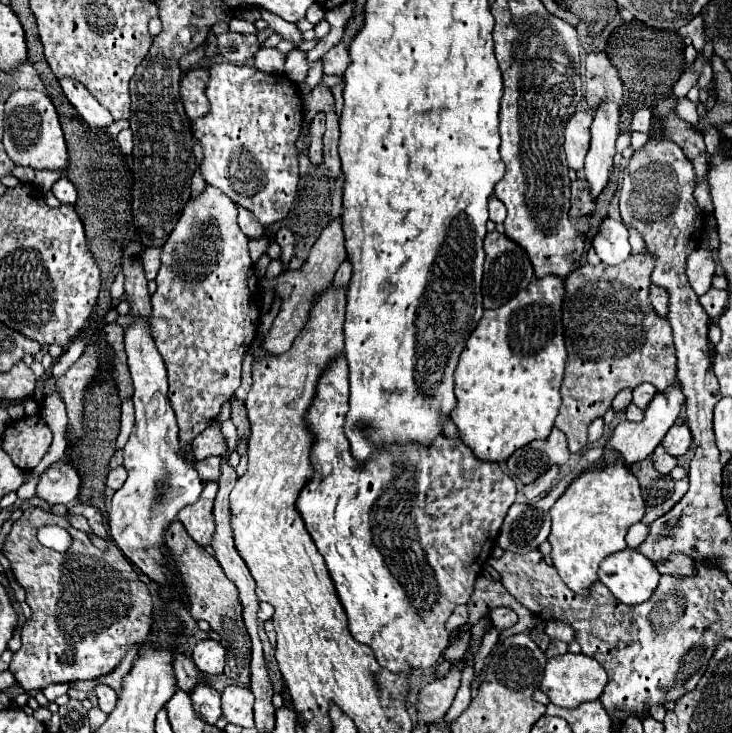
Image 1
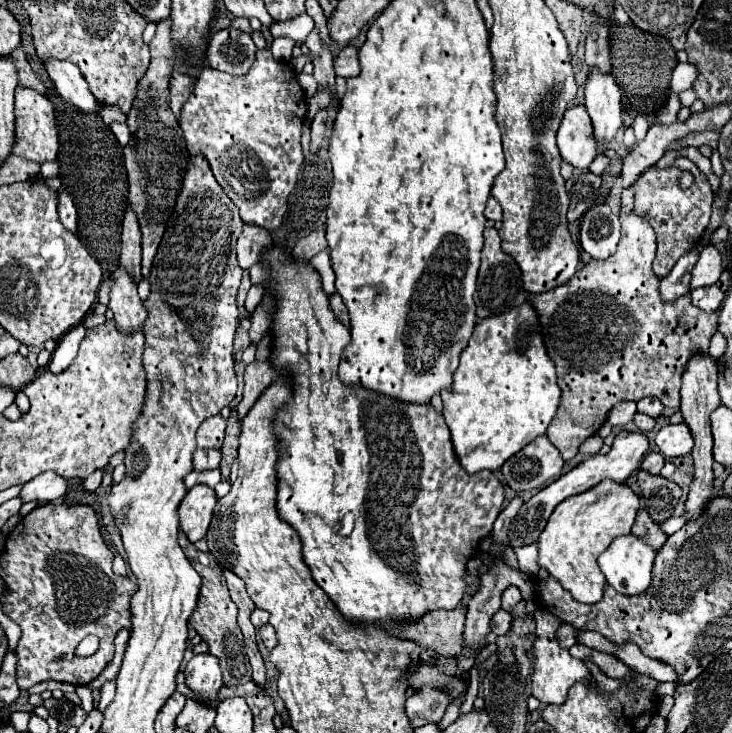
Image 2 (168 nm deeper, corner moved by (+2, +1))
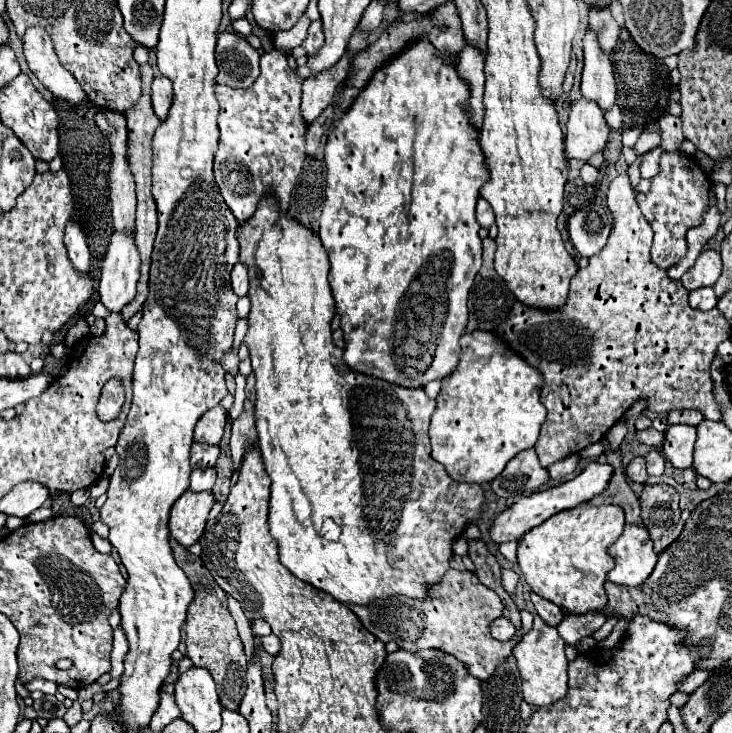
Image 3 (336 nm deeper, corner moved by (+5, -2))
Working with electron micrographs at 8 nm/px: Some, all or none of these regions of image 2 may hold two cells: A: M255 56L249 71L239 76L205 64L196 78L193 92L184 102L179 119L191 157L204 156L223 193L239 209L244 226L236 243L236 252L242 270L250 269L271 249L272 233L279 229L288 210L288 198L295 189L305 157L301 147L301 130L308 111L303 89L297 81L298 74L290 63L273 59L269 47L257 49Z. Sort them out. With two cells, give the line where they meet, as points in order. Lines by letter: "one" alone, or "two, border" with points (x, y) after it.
A: two, border (244, 223), (259, 225), (271, 233)

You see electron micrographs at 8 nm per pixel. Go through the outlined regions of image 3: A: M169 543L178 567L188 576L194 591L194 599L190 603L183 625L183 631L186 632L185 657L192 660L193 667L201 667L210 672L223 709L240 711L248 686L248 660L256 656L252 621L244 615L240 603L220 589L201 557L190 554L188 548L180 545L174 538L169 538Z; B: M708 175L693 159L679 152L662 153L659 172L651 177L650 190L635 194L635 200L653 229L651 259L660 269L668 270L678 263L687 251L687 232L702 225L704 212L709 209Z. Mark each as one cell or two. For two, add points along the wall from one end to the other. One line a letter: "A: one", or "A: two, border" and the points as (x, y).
A: two, border (227, 596), (228, 611), (236, 625), (247, 660)
B: one

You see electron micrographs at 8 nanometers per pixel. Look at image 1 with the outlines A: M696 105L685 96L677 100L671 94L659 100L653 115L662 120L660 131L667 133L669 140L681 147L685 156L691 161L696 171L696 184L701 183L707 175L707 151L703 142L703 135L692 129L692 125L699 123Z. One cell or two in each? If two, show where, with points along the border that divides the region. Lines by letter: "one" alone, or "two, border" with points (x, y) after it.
A: two, border (678, 100), (674, 111), (691, 126)

